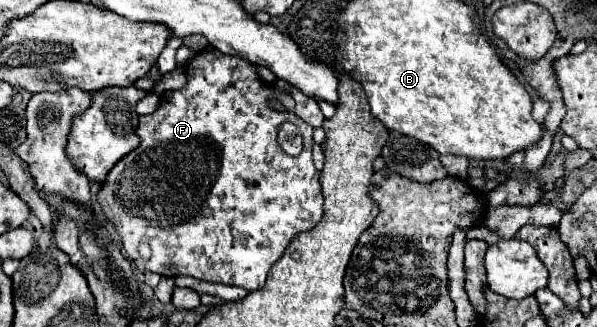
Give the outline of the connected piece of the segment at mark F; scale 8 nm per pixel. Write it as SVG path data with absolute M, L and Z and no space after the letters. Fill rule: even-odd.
M204 50L198 54L198 58L190 60L188 66L184 68L188 74L188 84L180 90L170 90L164 92L160 96L160 106L156 112L148 114L148 116L140 116L140 118L148 118L148 122L144 122L144 136L142 136L142 144L128 152L124 158L118 160L118 164L114 164L114 168L108 172L106 180L102 182L102 188L98 192L98 204L104 208L106 218L116 226L116 232L122 238L124 250L128 252L130 260L134 260L136 268L140 272L156 272L160 276L192 276L204 282L220 282L220 284L228 284L228 286L240 286L248 292L260 290L264 286L264 280L272 268L272 264L282 256L282 252L286 250L286 246L290 244L290 240L304 232L310 230L318 224L318 220L322 218L322 184L320 184L320 172L316 170L314 162L312 162L312 126L306 124L300 116L296 116L294 112L294 100L284 94L282 90L276 90L262 82L254 70L252 64L248 64L248 60L242 60L240 56L226 56L218 50ZM270 100L278 100L284 110L274 110L272 106L268 106ZM282 122L294 122L300 132L304 134L304 150L298 156L288 156L276 142L276 134L278 134L278 126Z

